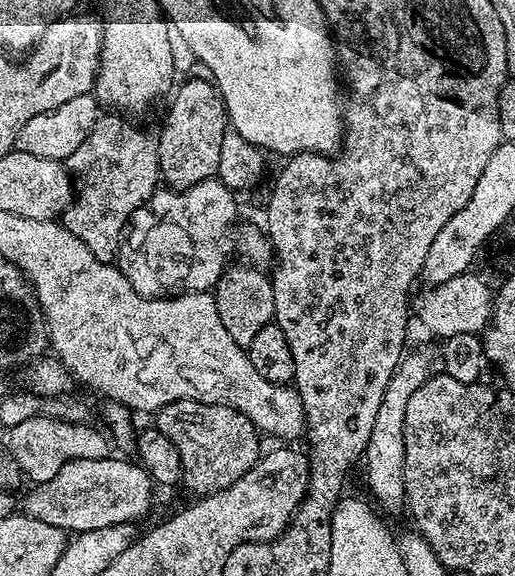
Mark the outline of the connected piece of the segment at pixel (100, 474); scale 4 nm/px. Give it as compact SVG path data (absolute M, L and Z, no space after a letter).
M109 456L104 459L72 459L54 478L35 483L20 500L19 511L44 524L79 534L112 524L139 521L152 504L154 482L135 461Z

